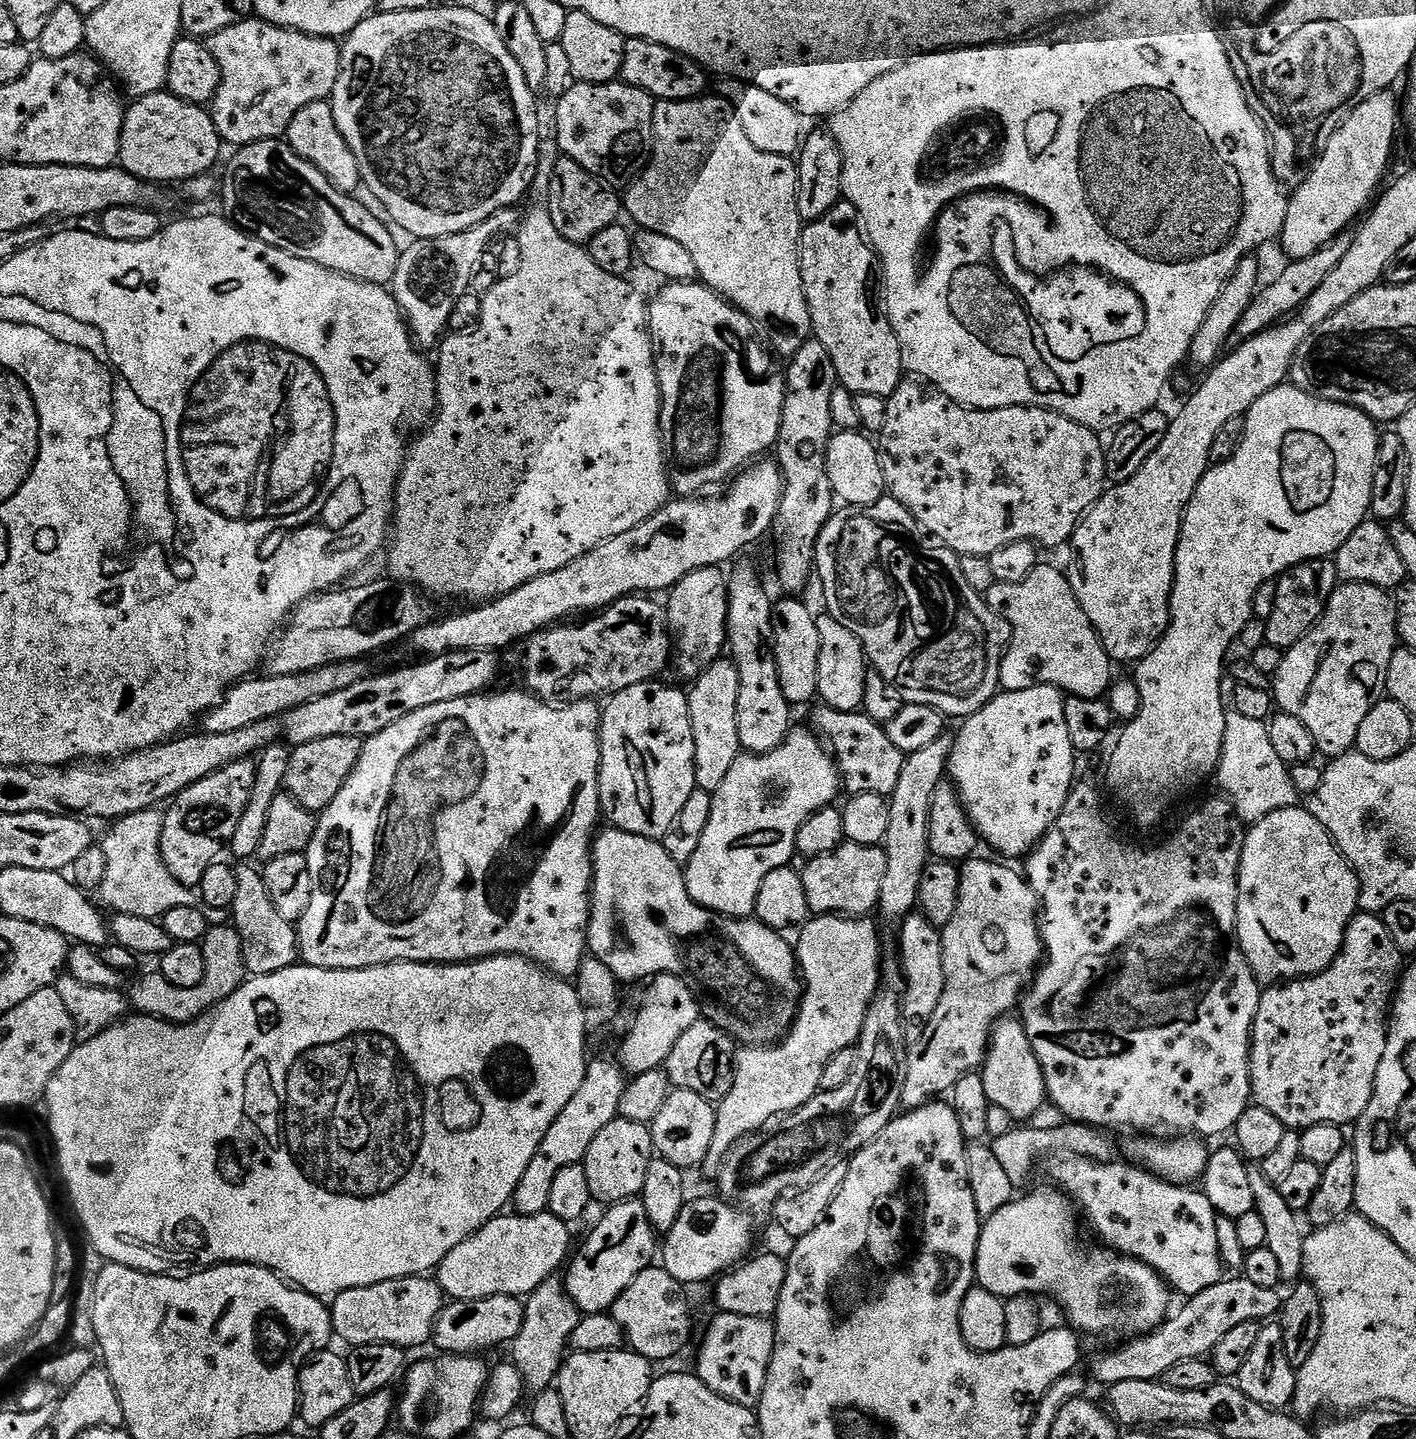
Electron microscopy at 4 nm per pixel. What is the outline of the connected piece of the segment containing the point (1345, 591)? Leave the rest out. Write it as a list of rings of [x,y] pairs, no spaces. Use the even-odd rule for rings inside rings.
[[[1341,583],[1330,594],[1320,621],[1301,640],[1284,652],[1282,666],[1278,666],[1272,682],[1274,704],[1281,713],[1293,715],[1302,722],[1316,741],[1320,756],[1335,758],[1353,751],[1358,738],[1358,726],[1366,714],[1386,692],[1386,670],[1398,647],[1396,634],[1396,605],[1385,589],[1369,584]]]

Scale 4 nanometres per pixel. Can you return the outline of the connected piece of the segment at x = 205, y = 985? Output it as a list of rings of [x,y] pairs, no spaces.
[[[220,940],[217,944],[203,945],[206,958],[206,978],[198,982],[190,990],[182,990],[182,986],[170,986],[166,978],[158,974],[152,974],[145,980],[140,980],[130,992],[130,1004],[137,1013],[154,1016],[158,1020],[167,1020],[169,1024],[188,1024],[196,1020],[204,1012],[208,1012],[218,1002],[230,998],[234,990],[238,990],[246,979],[244,967],[244,955],[240,952],[239,943],[228,940]]]

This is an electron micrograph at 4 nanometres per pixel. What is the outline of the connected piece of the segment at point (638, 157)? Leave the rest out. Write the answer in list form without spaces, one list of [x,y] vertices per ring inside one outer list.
[[[623,82],[611,84],[573,83],[566,94],[559,97],[556,108],[556,144],[563,155],[569,156],[578,166],[594,174],[609,186],[627,186],[644,171],[652,158],[652,123],[656,104],[654,97]]]

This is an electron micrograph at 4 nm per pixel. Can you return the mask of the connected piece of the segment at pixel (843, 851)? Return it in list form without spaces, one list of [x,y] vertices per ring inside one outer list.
[[[845,842],[830,854],[811,857],[804,873],[806,902],[816,916],[867,917],[877,911],[882,877],[886,875],[886,854],[874,844]]]

